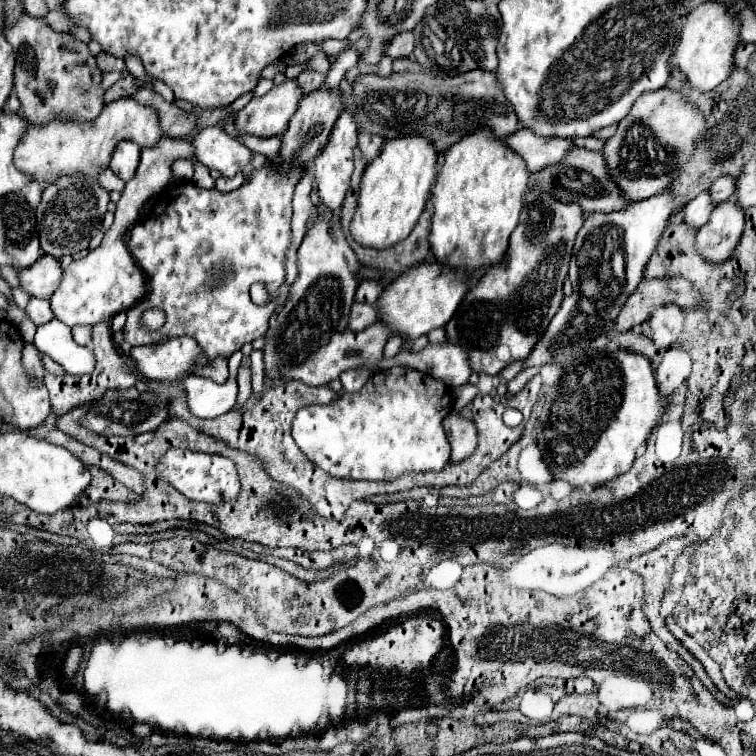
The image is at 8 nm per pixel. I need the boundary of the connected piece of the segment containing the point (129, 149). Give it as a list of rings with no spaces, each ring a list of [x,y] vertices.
[[[120,142],[112,154],[110,160],[110,168],[124,180],[128,182],[128,178],[132,178],[132,174],[136,174],[136,166],[140,162],[140,146],[136,146],[136,142]]]

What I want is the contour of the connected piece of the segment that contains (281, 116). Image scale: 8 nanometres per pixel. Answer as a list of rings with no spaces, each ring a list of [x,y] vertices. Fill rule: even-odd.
[[[294,80],[274,86],[262,98],[252,98],[234,116],[234,128],[240,134],[250,134],[258,138],[272,138],[284,134],[292,114],[296,112],[302,90]]]

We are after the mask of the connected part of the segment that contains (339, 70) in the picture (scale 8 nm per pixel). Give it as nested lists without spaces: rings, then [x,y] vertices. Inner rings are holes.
[[[348,48],[348,50],[340,52],[338,58],[334,60],[334,64],[332,64],[330,74],[326,76],[326,84],[324,84],[324,86],[326,86],[326,88],[338,88],[340,82],[342,82],[342,78],[344,78],[344,74],[346,74],[356,62],[358,62],[358,52],[356,52],[356,50]]]

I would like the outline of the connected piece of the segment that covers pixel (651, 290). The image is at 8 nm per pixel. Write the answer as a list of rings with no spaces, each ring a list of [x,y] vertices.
[[[684,278],[642,280],[638,290],[634,290],[624,302],[620,314],[616,316],[614,328],[618,332],[628,332],[650,318],[652,306],[670,302],[680,308],[696,308],[700,304],[700,294]]]

